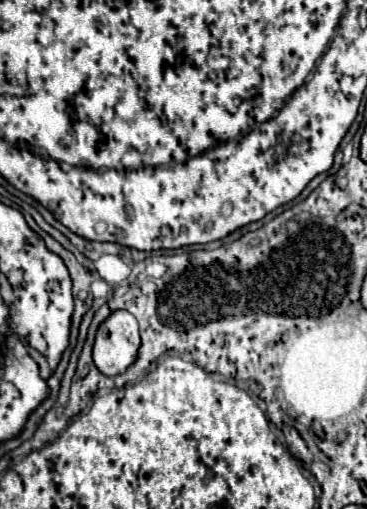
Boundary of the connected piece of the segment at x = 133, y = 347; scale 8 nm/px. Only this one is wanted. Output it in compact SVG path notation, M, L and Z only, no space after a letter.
M113 311L97 329L93 363L103 375L123 373L141 345L137 319L129 311Z

